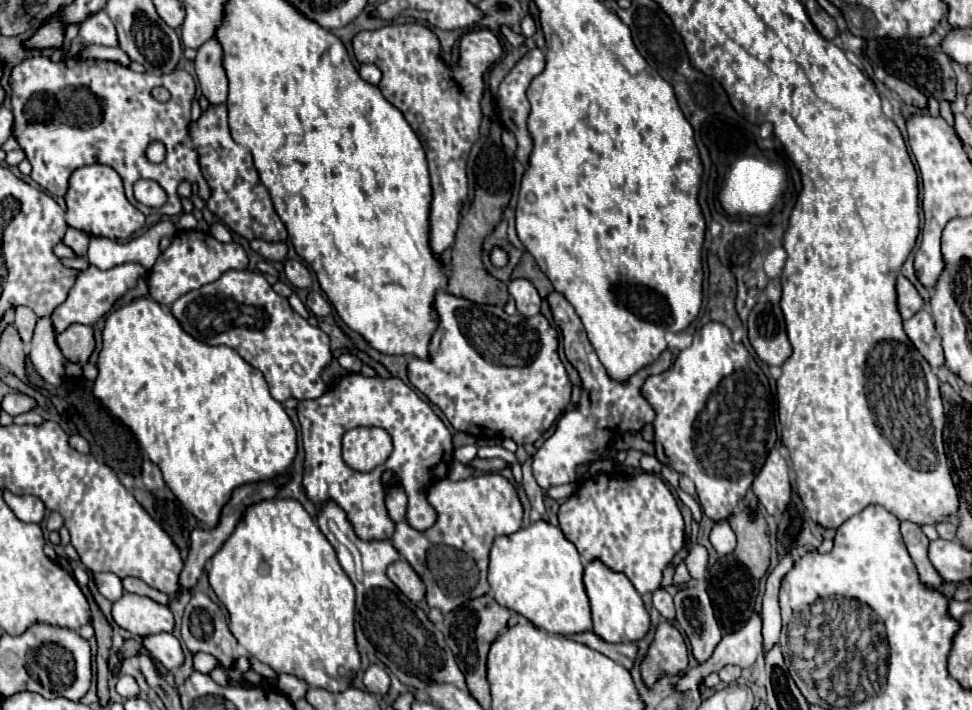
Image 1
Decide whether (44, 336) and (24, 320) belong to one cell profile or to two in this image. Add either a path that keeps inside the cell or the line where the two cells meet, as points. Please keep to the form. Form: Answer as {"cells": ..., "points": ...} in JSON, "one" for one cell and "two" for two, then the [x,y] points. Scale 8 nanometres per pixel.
{"cells":"two","points":[[27,350],[30,349],[32,337],[35,331],[35,326],[37,325],[38,318]]}

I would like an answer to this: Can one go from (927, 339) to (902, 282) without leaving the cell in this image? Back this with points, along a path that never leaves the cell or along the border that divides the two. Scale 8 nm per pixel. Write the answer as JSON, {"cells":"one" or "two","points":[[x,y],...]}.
{"cells":"two","points":[[904,321],[908,320],[909,318],[912,318],[917,312],[919,312],[919,310],[921,310],[921,308],[924,308],[925,306]]}

